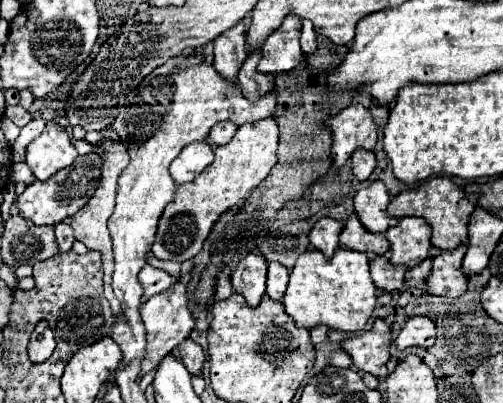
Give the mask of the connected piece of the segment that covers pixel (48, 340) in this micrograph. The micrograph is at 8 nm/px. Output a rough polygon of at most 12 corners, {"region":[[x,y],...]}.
{"region":[[46,322],[32,332],[28,354],[46,362],[54,352],[54,334]]}

